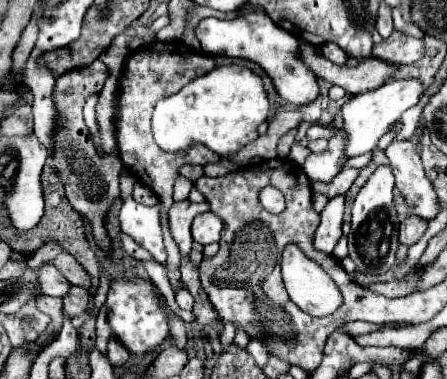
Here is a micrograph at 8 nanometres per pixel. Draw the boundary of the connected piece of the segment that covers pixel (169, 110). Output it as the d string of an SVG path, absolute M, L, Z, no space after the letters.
M227 64L195 78L183 90L157 102L153 114L153 136L165 152L185 152L193 144L203 144L219 156L237 154L259 138L257 128L269 114L269 98L261 76L247 66Z

